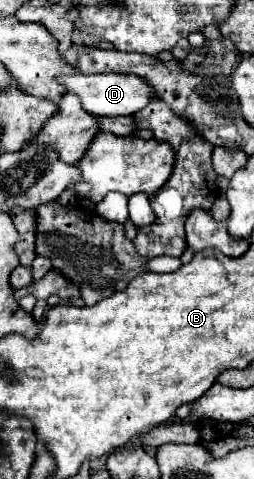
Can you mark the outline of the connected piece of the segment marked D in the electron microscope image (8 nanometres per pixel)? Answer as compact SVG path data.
M72 74L64 76L62 84L68 92L80 98L82 108L92 116L130 116L142 110L154 96L154 88L134 74Z

